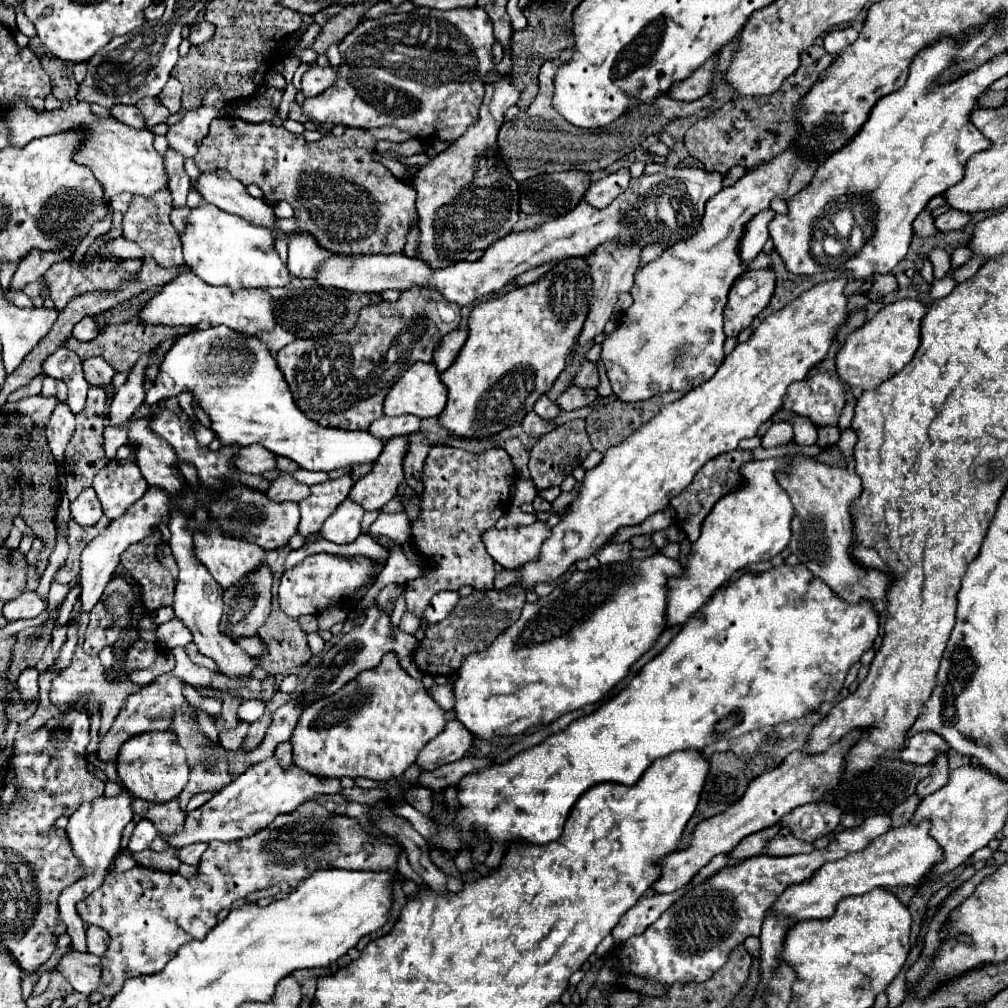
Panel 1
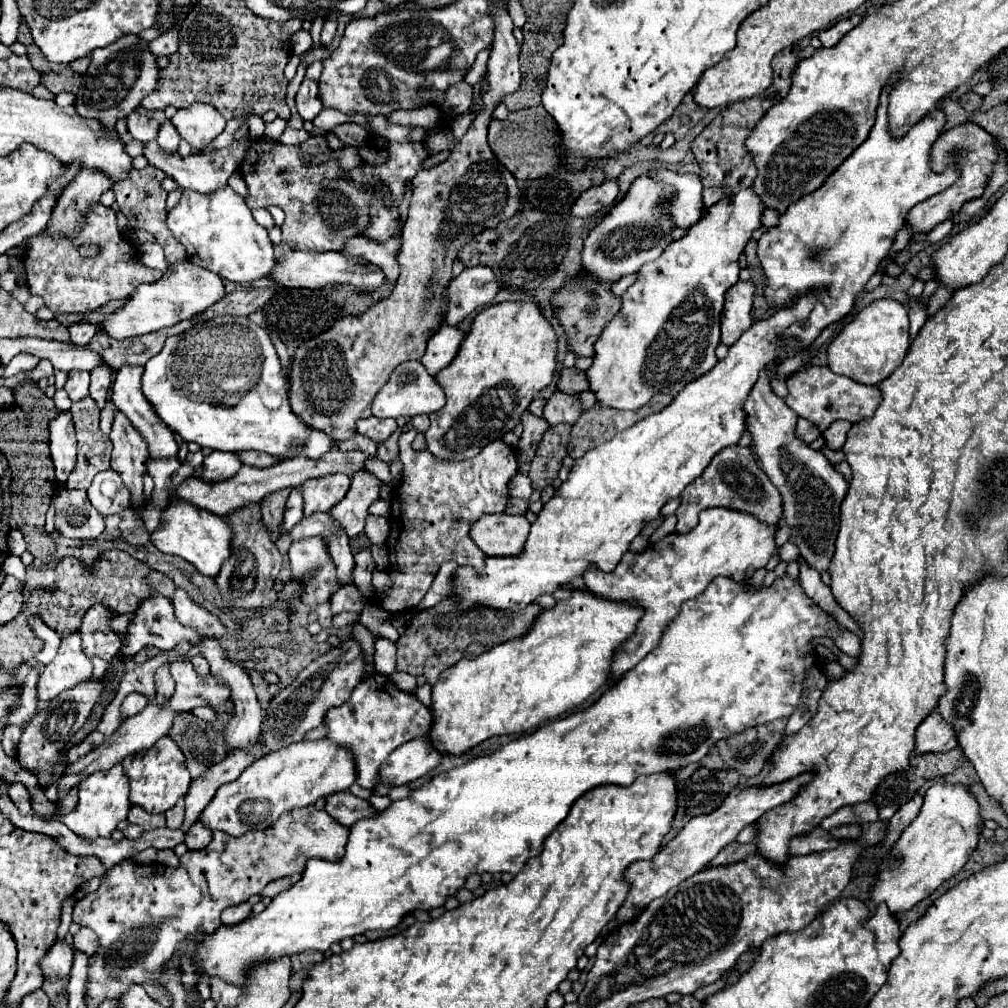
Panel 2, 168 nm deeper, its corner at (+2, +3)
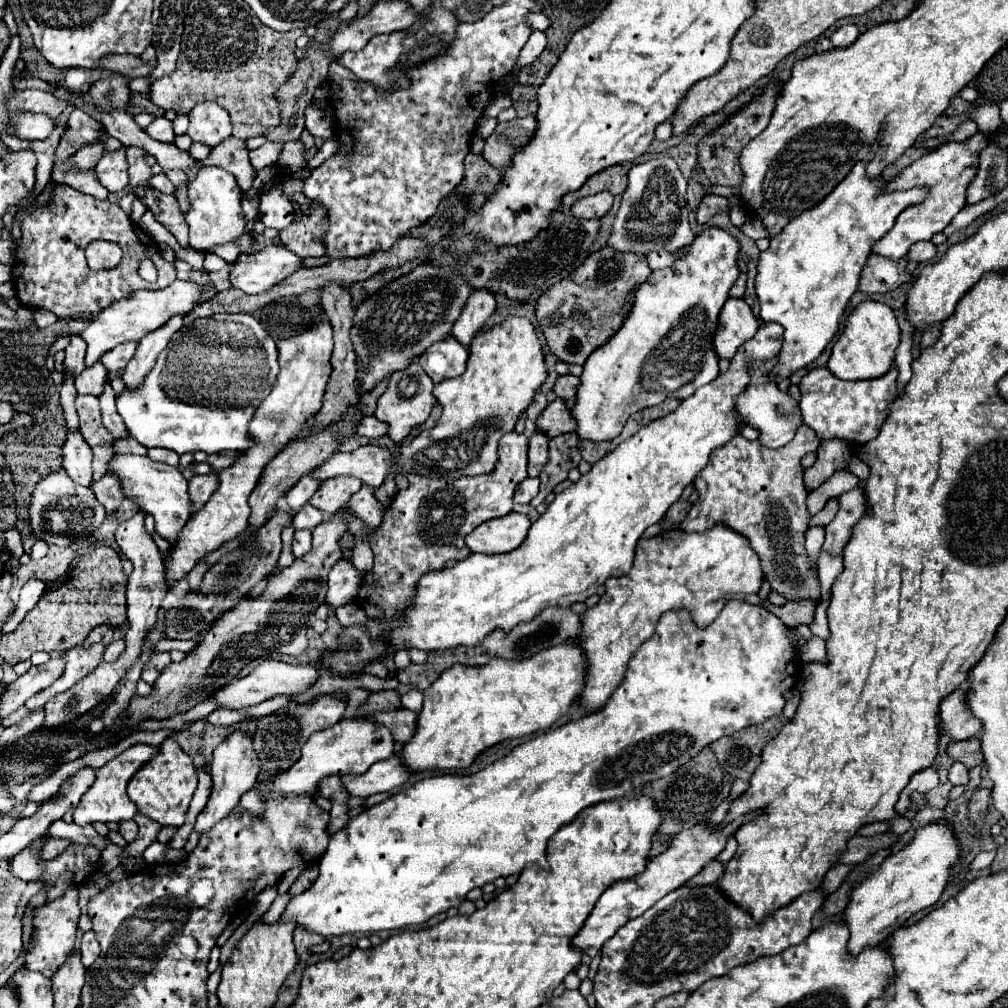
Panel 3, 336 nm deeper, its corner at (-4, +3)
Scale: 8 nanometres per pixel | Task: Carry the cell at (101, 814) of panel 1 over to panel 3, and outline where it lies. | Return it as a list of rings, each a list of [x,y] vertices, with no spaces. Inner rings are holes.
[[[137,743],[137,745],[129,747],[127,751],[123,751],[121,755],[117,755],[115,759],[111,759],[109,763],[105,763],[97,771],[95,785],[91,785],[87,795],[83,795],[83,801],[79,801],[77,809],[73,811],[73,821],[77,825],[85,827],[85,825],[93,825],[93,823],[121,823],[123,819],[133,819],[137,809],[135,809],[135,803],[127,797],[127,783],[133,777],[133,773],[143,763],[147,763],[149,757],[155,755],[155,753],[157,753],[157,747]]]

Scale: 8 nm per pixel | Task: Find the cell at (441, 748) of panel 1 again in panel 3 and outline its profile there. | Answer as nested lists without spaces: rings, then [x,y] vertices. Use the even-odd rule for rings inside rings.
[[[391,755],[389,759],[377,761],[363,775],[343,777],[345,789],[355,797],[369,797],[381,791],[393,791],[409,781],[413,771],[403,763],[401,755]]]

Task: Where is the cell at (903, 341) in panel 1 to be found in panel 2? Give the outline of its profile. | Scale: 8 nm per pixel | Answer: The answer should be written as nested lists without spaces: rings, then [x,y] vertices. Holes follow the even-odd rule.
[[[877,299],[863,307],[827,347],[827,365],[837,375],[847,375],[865,385],[879,385],[903,361],[909,349],[907,307],[893,299]]]

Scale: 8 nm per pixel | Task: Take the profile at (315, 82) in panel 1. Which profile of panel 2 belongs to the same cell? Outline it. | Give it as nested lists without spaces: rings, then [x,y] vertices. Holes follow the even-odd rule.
[[[303,79],[295,103],[297,103],[297,113],[303,117],[303,121],[313,121],[315,115],[323,109],[317,83],[311,79]]]

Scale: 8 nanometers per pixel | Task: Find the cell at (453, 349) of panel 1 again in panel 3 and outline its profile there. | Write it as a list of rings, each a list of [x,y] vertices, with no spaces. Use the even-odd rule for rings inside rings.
[[[447,337],[443,341],[437,341],[419,357],[419,365],[425,369],[425,373],[433,379],[433,383],[441,383],[443,379],[457,377],[465,371],[469,351],[455,341],[455,337]]]

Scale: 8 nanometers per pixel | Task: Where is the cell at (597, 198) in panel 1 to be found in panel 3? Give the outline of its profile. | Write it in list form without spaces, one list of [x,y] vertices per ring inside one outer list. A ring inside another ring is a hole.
[[[597,193],[597,195],[585,197],[571,207],[571,213],[579,219],[599,219],[611,209],[613,199],[615,197],[611,193]]]

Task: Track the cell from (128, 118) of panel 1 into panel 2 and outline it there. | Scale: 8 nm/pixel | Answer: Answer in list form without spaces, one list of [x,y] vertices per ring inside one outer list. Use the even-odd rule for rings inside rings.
[[[133,111],[127,117],[127,127],[129,127],[129,133],[131,133],[133,139],[137,139],[137,141],[151,141],[151,139],[157,137],[157,131],[159,131],[161,125],[159,125],[157,119]]]

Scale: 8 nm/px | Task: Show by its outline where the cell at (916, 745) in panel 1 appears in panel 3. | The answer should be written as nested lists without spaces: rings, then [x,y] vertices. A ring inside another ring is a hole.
[[[963,689],[953,691],[941,701],[939,727],[941,733],[949,735],[953,741],[965,741],[981,733],[981,723],[971,715],[971,711],[965,705]]]

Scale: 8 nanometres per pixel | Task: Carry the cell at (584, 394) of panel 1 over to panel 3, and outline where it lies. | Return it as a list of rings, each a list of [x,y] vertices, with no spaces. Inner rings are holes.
[[[555,399],[547,405],[547,409],[537,419],[537,429],[547,433],[547,437],[557,437],[561,433],[569,433],[577,429],[577,421],[571,415],[565,399]]]

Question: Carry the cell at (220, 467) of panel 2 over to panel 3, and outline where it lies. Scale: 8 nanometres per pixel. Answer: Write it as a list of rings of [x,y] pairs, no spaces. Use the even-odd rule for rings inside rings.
[[[213,469],[211,473],[205,473],[205,475],[195,475],[191,481],[189,481],[189,495],[191,495],[191,501],[193,501],[193,509],[199,511],[207,501],[209,497],[215,493],[215,489],[219,487],[219,479],[217,479],[217,471]]]

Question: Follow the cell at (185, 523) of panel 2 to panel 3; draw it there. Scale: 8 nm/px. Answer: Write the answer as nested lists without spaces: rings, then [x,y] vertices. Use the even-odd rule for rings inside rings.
[[[115,455],[109,471],[115,473],[121,479],[125,497],[133,499],[139,509],[155,517],[155,531],[167,539],[171,545],[175,545],[179,533],[183,531],[185,523],[191,519],[191,497],[189,497],[189,481],[183,477],[183,473],[177,467],[151,461],[149,457],[141,455]]]

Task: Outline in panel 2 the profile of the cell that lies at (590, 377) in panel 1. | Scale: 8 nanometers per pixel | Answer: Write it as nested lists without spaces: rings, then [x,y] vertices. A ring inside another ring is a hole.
[[[571,367],[571,369],[563,369],[561,377],[557,381],[557,389],[563,393],[581,393],[587,391],[587,377],[583,371]]]

